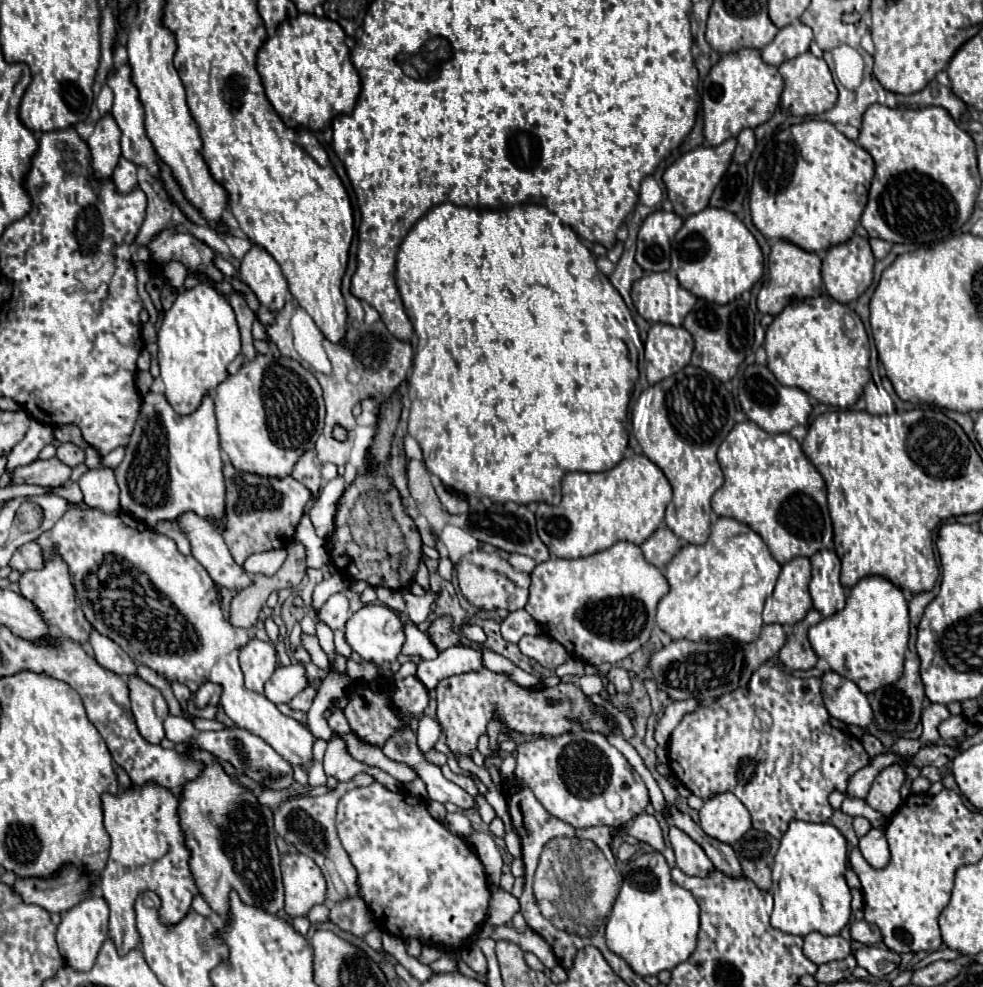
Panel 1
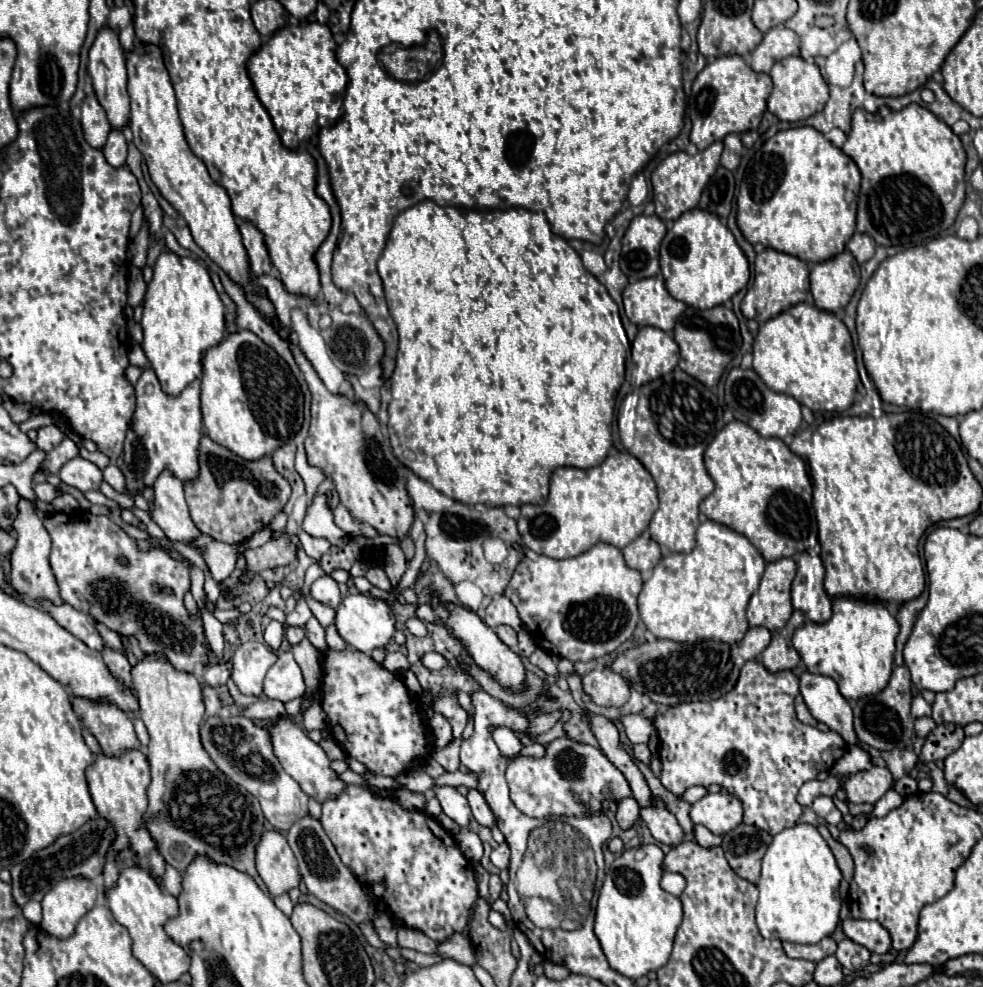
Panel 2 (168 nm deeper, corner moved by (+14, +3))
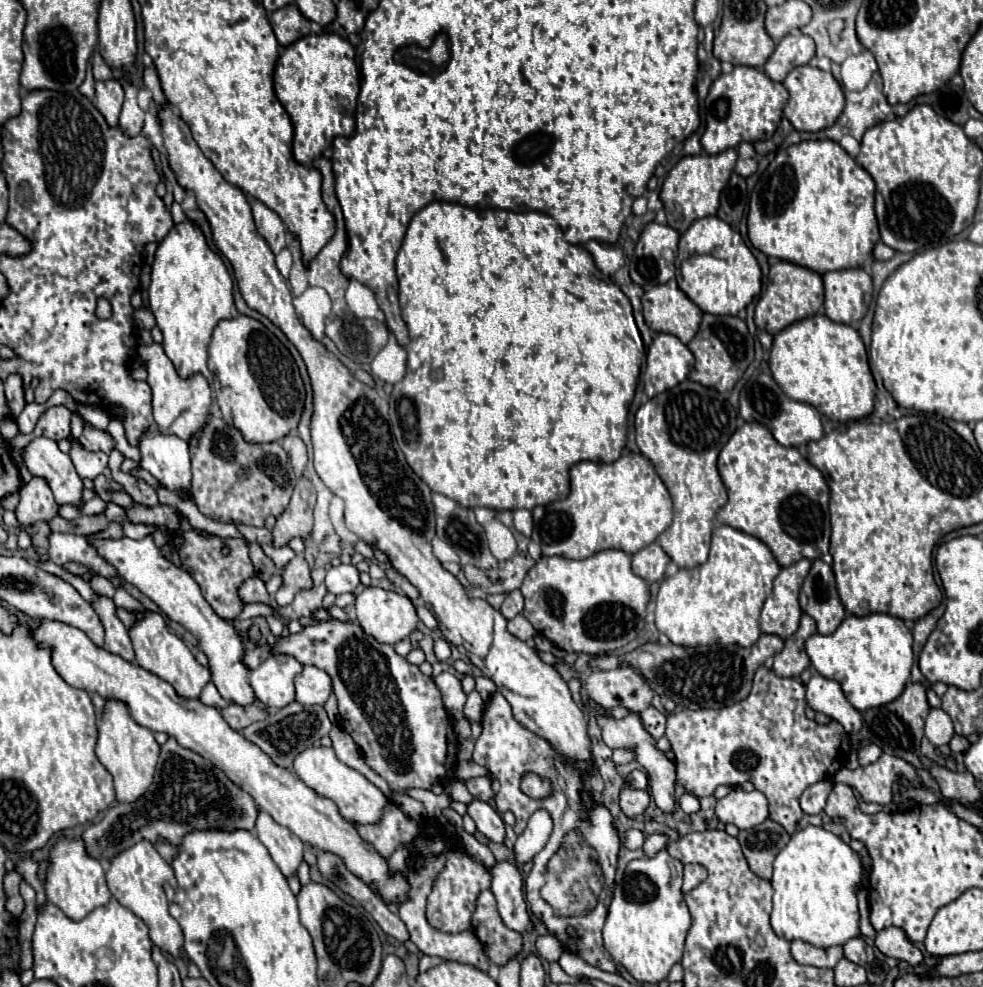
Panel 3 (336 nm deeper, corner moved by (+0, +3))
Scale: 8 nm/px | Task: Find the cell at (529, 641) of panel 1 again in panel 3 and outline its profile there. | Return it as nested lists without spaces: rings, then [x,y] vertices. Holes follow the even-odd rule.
[[[518,614],[518,616],[514,616],[514,618],[508,620],[508,632],[514,634],[516,638],[524,640],[524,642],[528,642],[528,640],[532,640],[536,636],[532,624],[522,614]]]

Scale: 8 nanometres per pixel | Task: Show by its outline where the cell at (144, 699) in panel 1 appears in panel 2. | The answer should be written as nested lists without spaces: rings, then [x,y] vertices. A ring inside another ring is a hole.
[[[108,646],[104,648],[102,656],[104,656],[106,668],[108,668],[110,674],[114,676],[114,680],[118,680],[118,682],[120,682],[122,686],[126,686],[126,688],[132,686],[132,666],[130,666],[128,658],[122,656],[122,654],[118,654],[118,652],[114,652],[114,650],[110,650]]]

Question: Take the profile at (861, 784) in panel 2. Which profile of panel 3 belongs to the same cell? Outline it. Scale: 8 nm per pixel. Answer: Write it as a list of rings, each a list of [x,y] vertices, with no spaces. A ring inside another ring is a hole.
[[[882,754],[876,762],[868,766],[860,766],[856,770],[840,768],[834,774],[834,782],[842,782],[852,786],[864,802],[878,802],[878,804],[890,804],[892,802],[892,786],[896,776],[904,776],[908,782],[920,788],[916,780],[916,768],[908,764],[902,758]]]

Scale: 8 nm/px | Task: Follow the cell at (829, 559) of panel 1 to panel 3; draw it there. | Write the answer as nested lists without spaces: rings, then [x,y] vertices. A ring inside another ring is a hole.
[[[820,558],[812,562],[812,568],[802,584],[800,608],[804,614],[814,618],[818,632],[824,636],[832,634],[846,616],[836,590],[832,566]]]

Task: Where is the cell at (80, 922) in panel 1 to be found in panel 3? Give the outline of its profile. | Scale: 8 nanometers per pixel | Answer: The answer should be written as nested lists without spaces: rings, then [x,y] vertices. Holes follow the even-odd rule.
[[[60,836],[48,854],[48,866],[46,866],[46,880],[44,880],[44,892],[46,900],[52,904],[58,904],[70,916],[72,920],[82,920],[82,916],[90,914],[98,904],[106,904],[110,900],[110,890],[106,886],[106,876],[102,870],[102,864],[92,858],[82,838],[66,838]]]

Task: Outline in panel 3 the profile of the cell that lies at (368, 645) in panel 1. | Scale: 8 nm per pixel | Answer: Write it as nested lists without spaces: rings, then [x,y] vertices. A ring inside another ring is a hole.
[[[368,586],[356,596],[356,604],[354,606],[356,606],[358,622],[364,628],[364,632],[374,636],[382,644],[396,644],[396,642],[408,638],[408,634],[412,630],[416,630],[418,614],[416,614],[416,608],[412,604],[412,600],[408,596],[404,596],[404,594],[394,592],[394,590]]]

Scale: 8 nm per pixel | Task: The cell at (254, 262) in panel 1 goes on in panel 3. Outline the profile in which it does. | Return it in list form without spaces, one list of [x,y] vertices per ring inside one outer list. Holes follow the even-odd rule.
[[[252,198],[250,206],[252,206],[252,214],[254,214],[254,222],[256,222],[258,232],[270,244],[272,252],[278,254],[286,246],[286,226],[284,226],[284,222],[280,220],[280,216],[274,210],[264,206],[260,200]]]

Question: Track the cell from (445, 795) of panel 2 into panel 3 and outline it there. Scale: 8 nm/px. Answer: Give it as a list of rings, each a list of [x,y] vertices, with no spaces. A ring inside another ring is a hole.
[[[474,800],[472,804],[468,804],[468,814],[472,816],[472,820],[476,822],[476,828],[490,840],[496,844],[502,844],[506,838],[506,824],[500,816],[500,812],[482,802],[482,800]]]

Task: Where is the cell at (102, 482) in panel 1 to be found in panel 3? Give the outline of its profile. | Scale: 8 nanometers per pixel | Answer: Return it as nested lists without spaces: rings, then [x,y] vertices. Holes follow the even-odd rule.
[[[68,436],[68,440],[70,440],[68,456],[70,456],[70,460],[72,460],[78,476],[94,480],[98,474],[102,474],[106,470],[106,466],[108,466],[108,454],[84,450],[84,446],[74,436]]]

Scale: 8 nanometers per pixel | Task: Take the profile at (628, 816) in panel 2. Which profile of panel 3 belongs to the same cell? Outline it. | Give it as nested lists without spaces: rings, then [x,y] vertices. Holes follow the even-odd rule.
[[[624,784],[624,788],[620,790],[620,808],[628,818],[644,814],[648,808],[648,802],[650,802],[650,796],[646,790],[636,790],[628,784]]]

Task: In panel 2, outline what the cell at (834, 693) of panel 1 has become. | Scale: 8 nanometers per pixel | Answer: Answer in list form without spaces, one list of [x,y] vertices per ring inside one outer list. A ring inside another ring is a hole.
[[[804,672],[800,676],[800,694],[812,716],[824,722],[830,730],[840,734],[850,746],[856,744],[856,732],[852,724],[852,708],[840,694],[838,684],[830,676]]]

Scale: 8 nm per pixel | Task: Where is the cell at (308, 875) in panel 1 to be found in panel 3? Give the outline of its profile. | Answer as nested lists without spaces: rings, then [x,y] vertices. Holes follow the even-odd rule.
[[[258,812],[256,818],[256,834],[260,842],[268,848],[272,860],[282,870],[282,874],[288,878],[296,874],[302,858],[304,858],[304,844],[294,836],[288,828],[282,828],[278,822],[270,820],[266,812]]]

